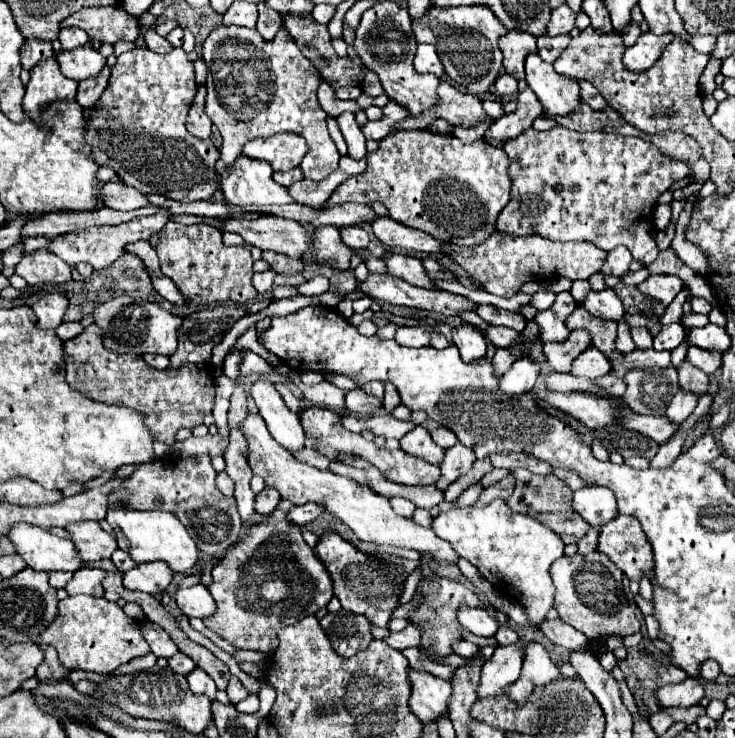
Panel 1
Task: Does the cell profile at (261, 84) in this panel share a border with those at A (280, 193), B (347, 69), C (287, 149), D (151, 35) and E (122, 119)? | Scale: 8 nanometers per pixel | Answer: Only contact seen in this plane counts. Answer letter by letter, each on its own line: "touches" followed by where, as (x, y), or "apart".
A: touches (229, 168)
B: touches (302, 53)
C: touches (277, 134)
D: apart
E: touches (214, 165)

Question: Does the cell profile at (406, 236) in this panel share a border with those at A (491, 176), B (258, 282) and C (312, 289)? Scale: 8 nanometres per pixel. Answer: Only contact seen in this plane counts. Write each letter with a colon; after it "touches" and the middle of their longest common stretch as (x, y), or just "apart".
A: touches (414, 228)
B: apart
C: apart

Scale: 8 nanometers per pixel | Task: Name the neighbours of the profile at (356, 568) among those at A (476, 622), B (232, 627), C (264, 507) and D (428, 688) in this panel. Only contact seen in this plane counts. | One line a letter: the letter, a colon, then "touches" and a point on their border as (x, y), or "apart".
A: apart
B: touches (326, 570)
C: apart
D: apart

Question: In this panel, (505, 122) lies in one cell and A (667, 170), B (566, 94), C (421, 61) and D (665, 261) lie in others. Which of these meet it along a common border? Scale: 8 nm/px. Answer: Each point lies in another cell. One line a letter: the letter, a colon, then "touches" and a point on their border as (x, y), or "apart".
A: touches (516, 136)
B: touches (536, 98)
C: apart
D: apart

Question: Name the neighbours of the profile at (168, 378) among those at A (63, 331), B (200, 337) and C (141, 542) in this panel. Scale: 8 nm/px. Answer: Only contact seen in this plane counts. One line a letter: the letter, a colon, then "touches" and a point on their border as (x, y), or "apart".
A: touches (75, 336)
B: touches (189, 362)
C: apart

